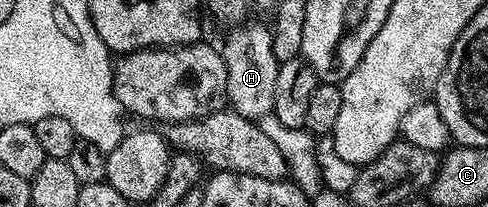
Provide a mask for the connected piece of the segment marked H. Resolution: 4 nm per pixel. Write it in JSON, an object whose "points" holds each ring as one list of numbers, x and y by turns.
{"points":[[253,22,234,26,221,45,221,52,227,65,228,106,244,119,259,121,272,114,280,63,274,53,272,30,266,24]]}

